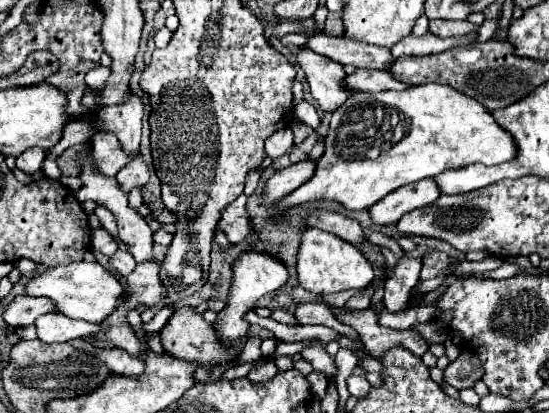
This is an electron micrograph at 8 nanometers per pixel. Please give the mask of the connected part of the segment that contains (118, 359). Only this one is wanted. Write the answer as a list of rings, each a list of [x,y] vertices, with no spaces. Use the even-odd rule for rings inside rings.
[[[81,338],[72,339],[69,341],[69,344],[96,356],[106,367],[110,367],[112,373],[138,377],[144,371],[144,361],[138,359],[138,357],[128,355],[128,351],[122,351],[122,349],[96,349],[96,347],[92,347],[91,344],[83,341]]]

